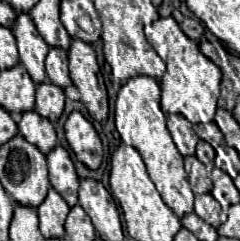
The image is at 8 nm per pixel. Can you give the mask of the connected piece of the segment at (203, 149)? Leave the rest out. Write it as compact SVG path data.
M200 140L196 146L195 156L201 163L205 163L206 166L213 165L215 159L215 151L213 147L204 140Z

